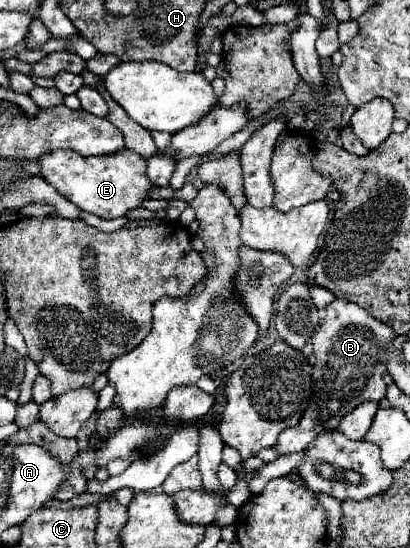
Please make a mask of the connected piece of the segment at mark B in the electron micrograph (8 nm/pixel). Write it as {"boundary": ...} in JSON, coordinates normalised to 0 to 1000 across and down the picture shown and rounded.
{"boundary":[[[820,542],[795,560],[795,582],[785,597],[761,615],[771,662],[761,670],[761,728],[756,739],[722,779],[693,783],[673,805],[678,830],[741,823],[761,801],[790,783],[815,783],[829,765],[863,750],[893,732],[932,732],[941,717],[941,699],[932,684],[941,681],[941,626],[961,619],[961,604],[917,586],[878,557],[863,557],[849,546]]]}

